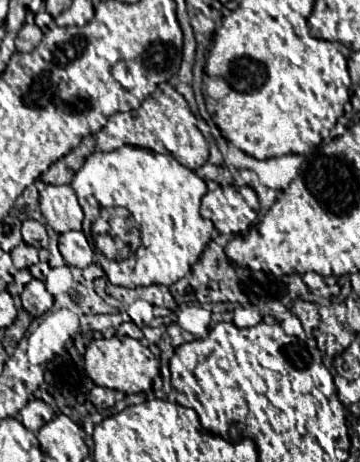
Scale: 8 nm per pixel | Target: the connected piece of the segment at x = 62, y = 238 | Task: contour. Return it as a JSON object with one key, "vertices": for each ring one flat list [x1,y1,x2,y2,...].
{"vertices":[[67,231,59,235,59,251,67,265,87,267,93,263,93,251,83,235,83,231]]}

